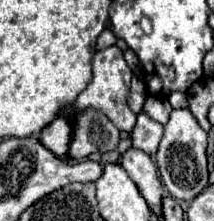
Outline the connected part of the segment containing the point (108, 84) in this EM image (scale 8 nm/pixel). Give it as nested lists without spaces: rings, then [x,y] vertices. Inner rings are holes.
[[[117,45],[107,47],[103,51],[97,51],[93,57],[93,79],[87,85],[85,91],[81,91],[81,95],[75,99],[75,109],[87,109],[93,107],[97,111],[103,111],[119,129],[123,131],[131,131],[135,127],[135,113],[127,107],[127,91],[129,91],[129,81],[131,81],[131,69],[127,67],[123,53]]]

